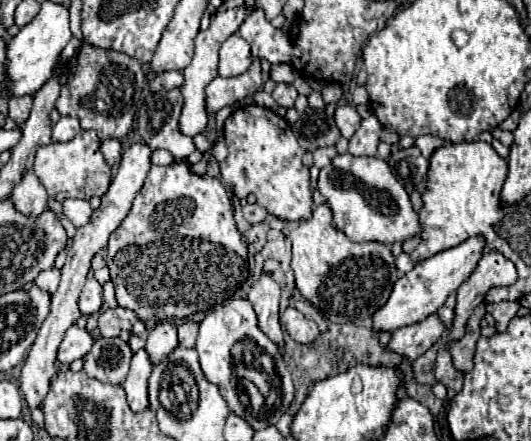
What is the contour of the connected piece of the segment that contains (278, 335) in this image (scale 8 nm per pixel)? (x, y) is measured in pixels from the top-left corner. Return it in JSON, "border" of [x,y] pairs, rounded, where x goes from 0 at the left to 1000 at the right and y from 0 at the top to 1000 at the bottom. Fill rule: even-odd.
{"border":[[[495,617],[476,644],[476,658],[469,658],[469,680],[476,685],[476,698],[484,707],[488,744],[533,794],[533,753],[525,739],[525,667],[525,644],[510,621]]]}

